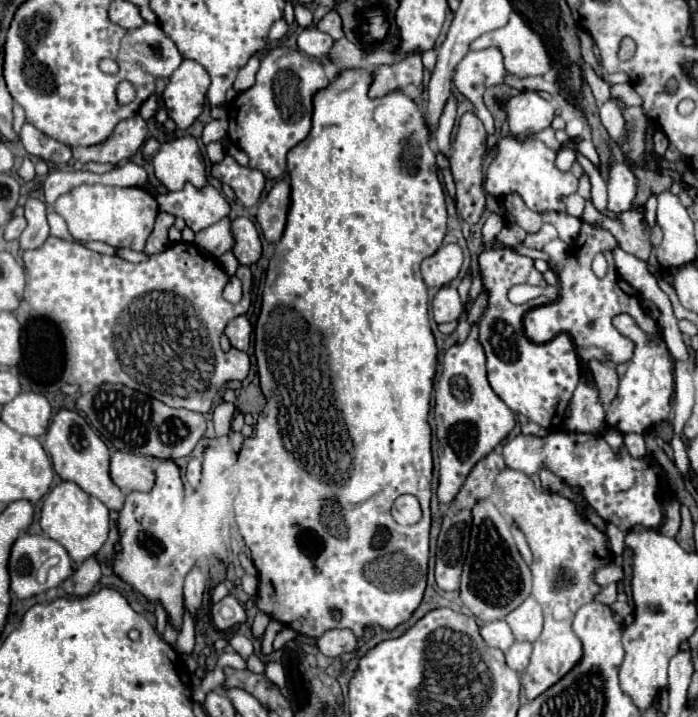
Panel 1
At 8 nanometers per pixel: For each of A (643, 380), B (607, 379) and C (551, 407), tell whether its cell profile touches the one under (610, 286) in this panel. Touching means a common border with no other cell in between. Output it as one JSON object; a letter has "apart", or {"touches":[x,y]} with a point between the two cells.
{"A":{"touches":[629,337]},"B":{"touches":[603,361]},"C":{"touches":[536,341]}}

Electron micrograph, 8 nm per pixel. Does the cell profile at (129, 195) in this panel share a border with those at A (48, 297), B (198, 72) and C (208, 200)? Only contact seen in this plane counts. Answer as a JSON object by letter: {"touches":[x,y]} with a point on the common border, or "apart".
{"A":{"touches":[81,242]},"B":"apart","C":{"touches":[156,203]}}

